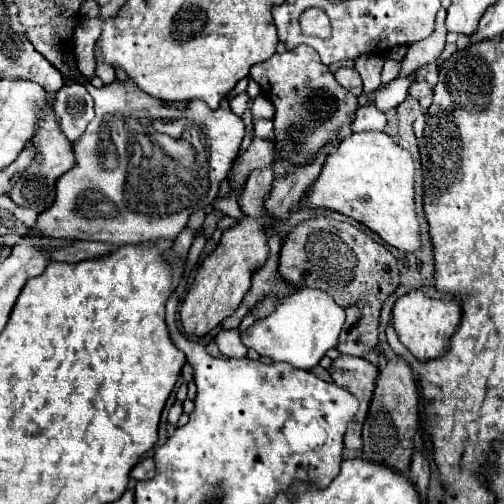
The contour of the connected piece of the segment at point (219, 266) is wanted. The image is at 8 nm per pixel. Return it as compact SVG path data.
M252 170L252 174L246 180L244 194L242 194L242 210L246 214L244 220L238 222L238 226L224 232L218 248L206 256L202 266L198 268L196 280L180 308L180 324L186 334L190 336L204 336L212 328L216 328L224 318L228 318L238 304L242 302L242 296L250 288L250 276L254 270L258 270L266 258L268 258L268 246L266 246L266 234L260 220L260 208L264 206L264 198L268 196L272 188L272 170Z

